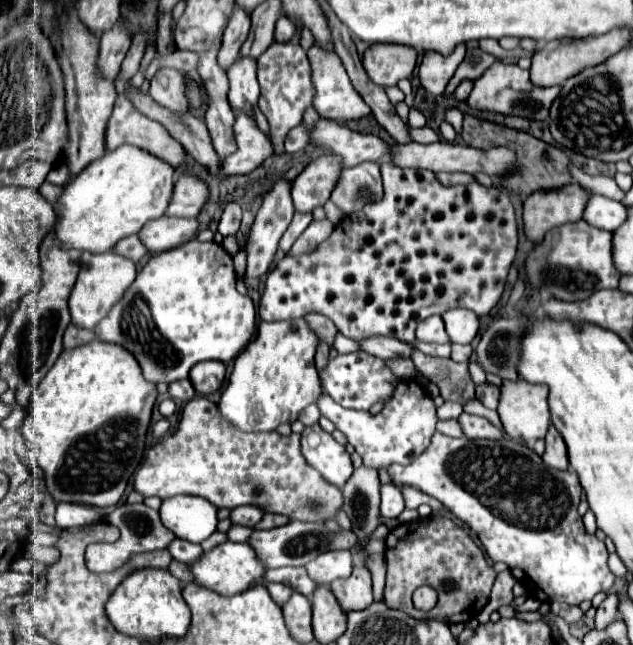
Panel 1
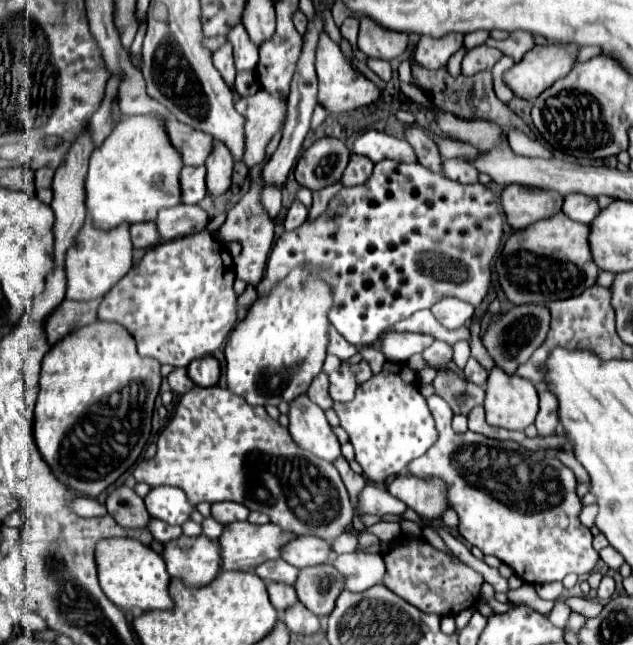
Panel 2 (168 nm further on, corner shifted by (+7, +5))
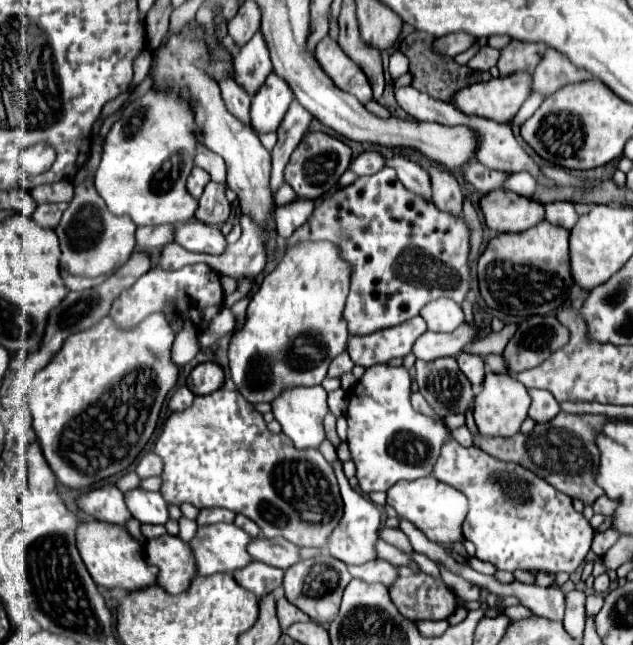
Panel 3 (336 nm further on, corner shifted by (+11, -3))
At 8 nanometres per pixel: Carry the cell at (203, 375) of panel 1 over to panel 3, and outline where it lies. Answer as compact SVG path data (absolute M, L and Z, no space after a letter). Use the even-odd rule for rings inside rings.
M202 362L190 372L196 394L212 394L224 384L224 370L216 362Z

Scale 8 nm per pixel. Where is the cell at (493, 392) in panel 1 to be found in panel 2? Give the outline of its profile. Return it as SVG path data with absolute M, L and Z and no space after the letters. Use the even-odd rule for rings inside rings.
M474 358L468 360L468 364L466 364L466 368L464 368L464 376L466 376L470 382L478 384L478 386L486 386L486 380L488 380L488 372L486 372Z

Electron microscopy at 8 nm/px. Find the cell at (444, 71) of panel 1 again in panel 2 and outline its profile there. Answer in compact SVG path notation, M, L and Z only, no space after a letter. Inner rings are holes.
M448 34L442 38L422 36L414 52L414 62L428 70L444 68L448 58L462 48L462 38L464 34Z

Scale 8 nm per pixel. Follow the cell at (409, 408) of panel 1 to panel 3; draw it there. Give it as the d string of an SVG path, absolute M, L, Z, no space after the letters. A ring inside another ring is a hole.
M376 364L366 368L362 380L356 382L352 390L348 390L348 446L352 452L352 460L358 468L356 478L360 482L362 492L386 492L390 486L394 486L398 480L416 480L432 474L432 468L436 466L436 460L440 456L440 448L444 442L452 440L452 430L446 428L442 420L434 420L430 416L424 416L416 412L410 404L410 376L404 366L386 366Z

